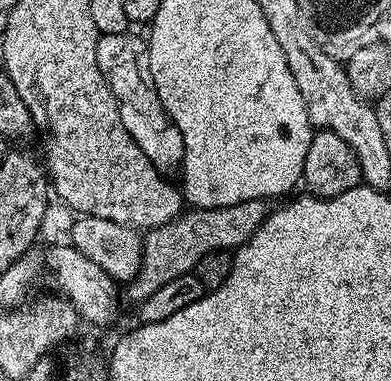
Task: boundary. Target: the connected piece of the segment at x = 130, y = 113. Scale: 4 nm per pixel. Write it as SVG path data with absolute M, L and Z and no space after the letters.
M128 31L117 35L102 35L97 43L97 63L108 87L113 91L115 102L119 104L121 123L125 123L125 131L133 135L137 147L149 155L149 163L157 167L160 173L170 174L170 169L178 170L183 160L183 140L177 127L172 125L164 110L164 105L157 95L153 75L147 62L147 43L141 36L134 37Z

